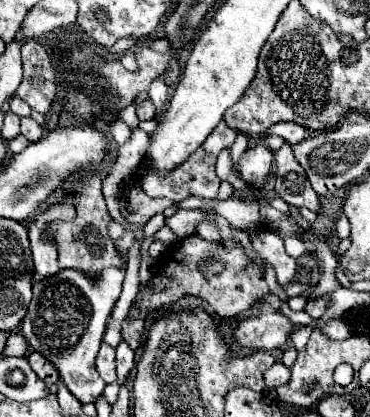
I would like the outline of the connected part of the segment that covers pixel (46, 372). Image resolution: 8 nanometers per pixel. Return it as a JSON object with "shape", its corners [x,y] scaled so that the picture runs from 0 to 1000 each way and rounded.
{"shape":[[[81,844],[76,849],[76,868],[92,882],[92,892],[124,916],[124,921],[151,921],[157,906],[157,887],[146,887],[146,878],[135,878],[130,859],[114,859],[114,849],[103,844]]]}

